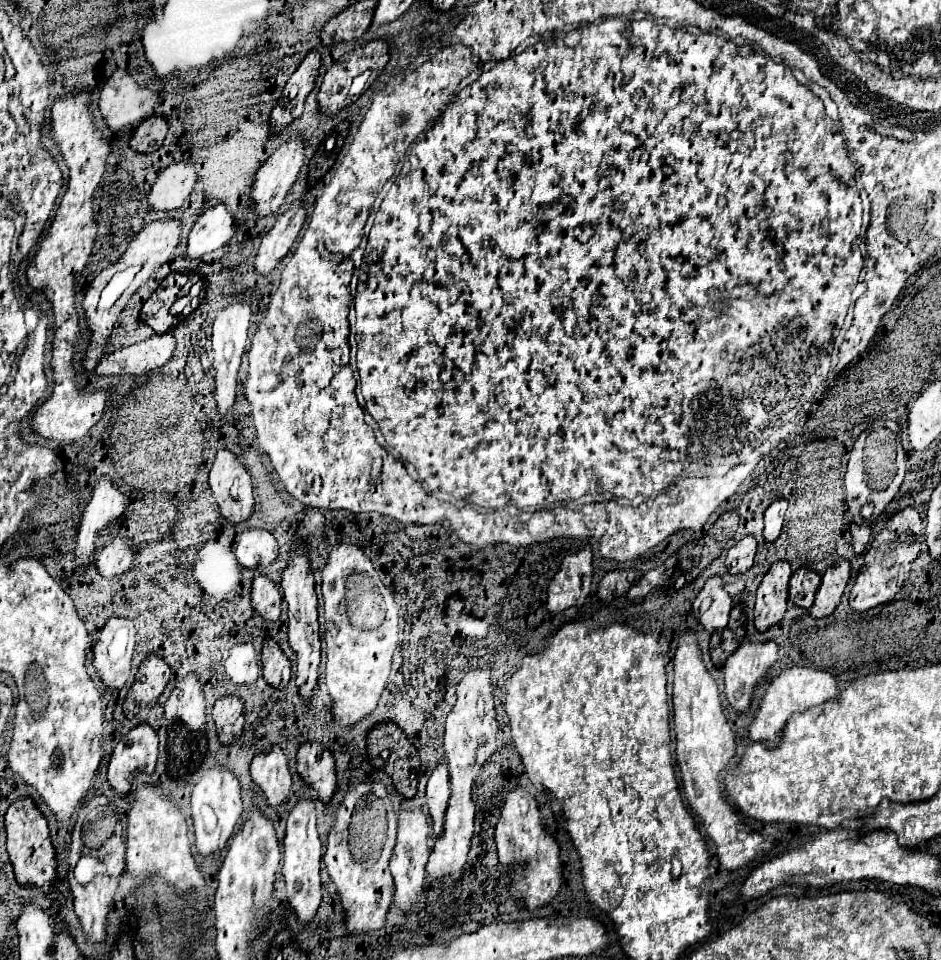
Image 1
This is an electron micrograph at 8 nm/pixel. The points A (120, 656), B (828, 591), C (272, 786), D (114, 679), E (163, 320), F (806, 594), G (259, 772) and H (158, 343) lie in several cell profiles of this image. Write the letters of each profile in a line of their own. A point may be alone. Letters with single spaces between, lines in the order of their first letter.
A D
B
C G
E
F
H

